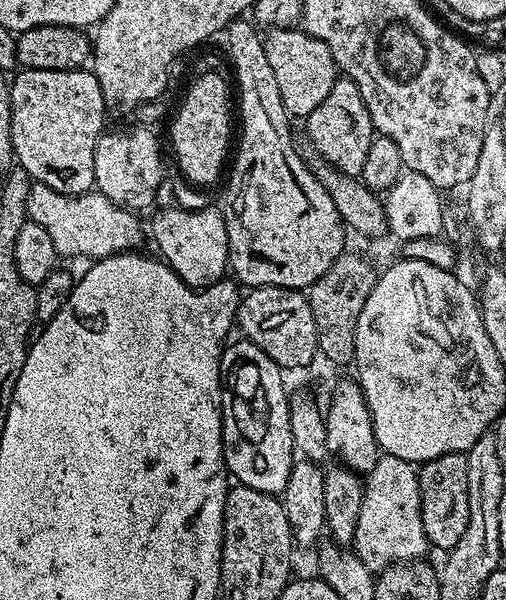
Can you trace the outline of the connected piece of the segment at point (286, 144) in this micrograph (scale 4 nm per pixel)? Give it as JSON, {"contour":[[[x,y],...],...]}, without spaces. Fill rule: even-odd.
{"contour":[[[239,18],[224,29],[225,36],[226,48],[230,51],[230,64],[234,67],[235,78],[238,79],[236,116],[237,119],[238,116],[242,119],[242,137],[239,140],[237,137],[236,151],[229,169],[230,185],[226,188],[226,197],[222,204],[220,203],[220,211],[227,226],[228,268],[233,279],[247,289],[276,286],[306,290],[342,255],[347,247],[348,232],[332,198],[328,198],[328,190],[320,186],[309,163],[304,156],[302,160],[297,146],[294,145],[294,136],[290,133],[292,117],[284,110],[280,85],[276,83],[272,66],[268,66],[268,54],[264,54],[263,33],[249,19]]]}

